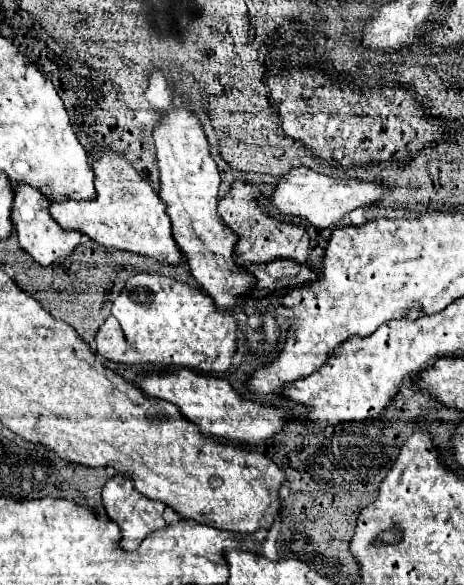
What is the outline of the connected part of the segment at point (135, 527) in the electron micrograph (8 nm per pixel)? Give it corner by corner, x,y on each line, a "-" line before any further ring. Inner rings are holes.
116,475
104,485
102,503
104,503
106,515
110,517
110,521
118,523
118,527
120,527
122,537
118,541
118,547
122,547
124,551
134,551
152,531
158,531
158,529
162,529
166,525
164,517
162,517
166,505
160,503
160,501
152,501
152,499
142,497
134,489
134,483
130,483
130,479
126,479
124,475

